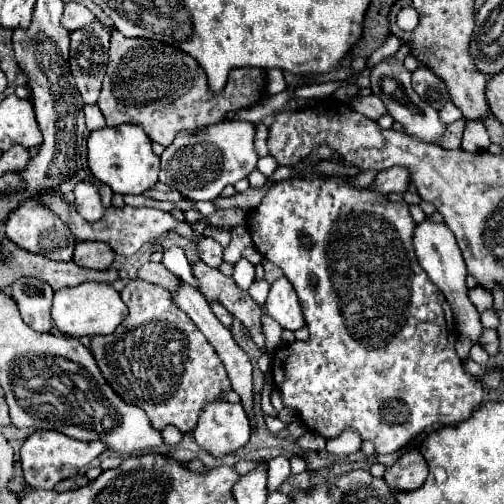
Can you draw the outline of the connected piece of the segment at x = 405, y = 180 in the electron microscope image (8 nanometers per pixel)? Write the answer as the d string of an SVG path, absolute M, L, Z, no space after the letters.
M393 166L391 170L383 170L377 174L375 184L377 190L383 190L383 194L391 194L391 192L407 192L409 186L409 174L407 170L403 170L403 166Z

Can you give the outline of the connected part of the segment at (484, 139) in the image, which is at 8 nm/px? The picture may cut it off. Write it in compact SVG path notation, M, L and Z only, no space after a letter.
M465 120L465 134L463 134L463 142L461 142L461 148L467 150L467 152L481 152L481 150L487 150L489 148L489 136L487 136L487 130L481 122L475 122L475 120Z

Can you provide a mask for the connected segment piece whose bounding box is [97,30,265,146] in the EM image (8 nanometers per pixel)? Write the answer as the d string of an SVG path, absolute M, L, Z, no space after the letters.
M113 30L107 74L97 106L101 108L107 126L135 122L145 128L153 142L169 146L177 132L215 124L231 110L255 106L263 94L265 70L261 68L235 68L231 70L225 88L221 92L211 92L205 70L183 50L157 40L125 38L119 30Z

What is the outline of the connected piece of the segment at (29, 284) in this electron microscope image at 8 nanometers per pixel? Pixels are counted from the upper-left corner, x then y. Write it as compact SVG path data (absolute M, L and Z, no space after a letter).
M19 278L11 286L11 296L19 306L21 318L37 332L51 330L53 288L37 278Z

